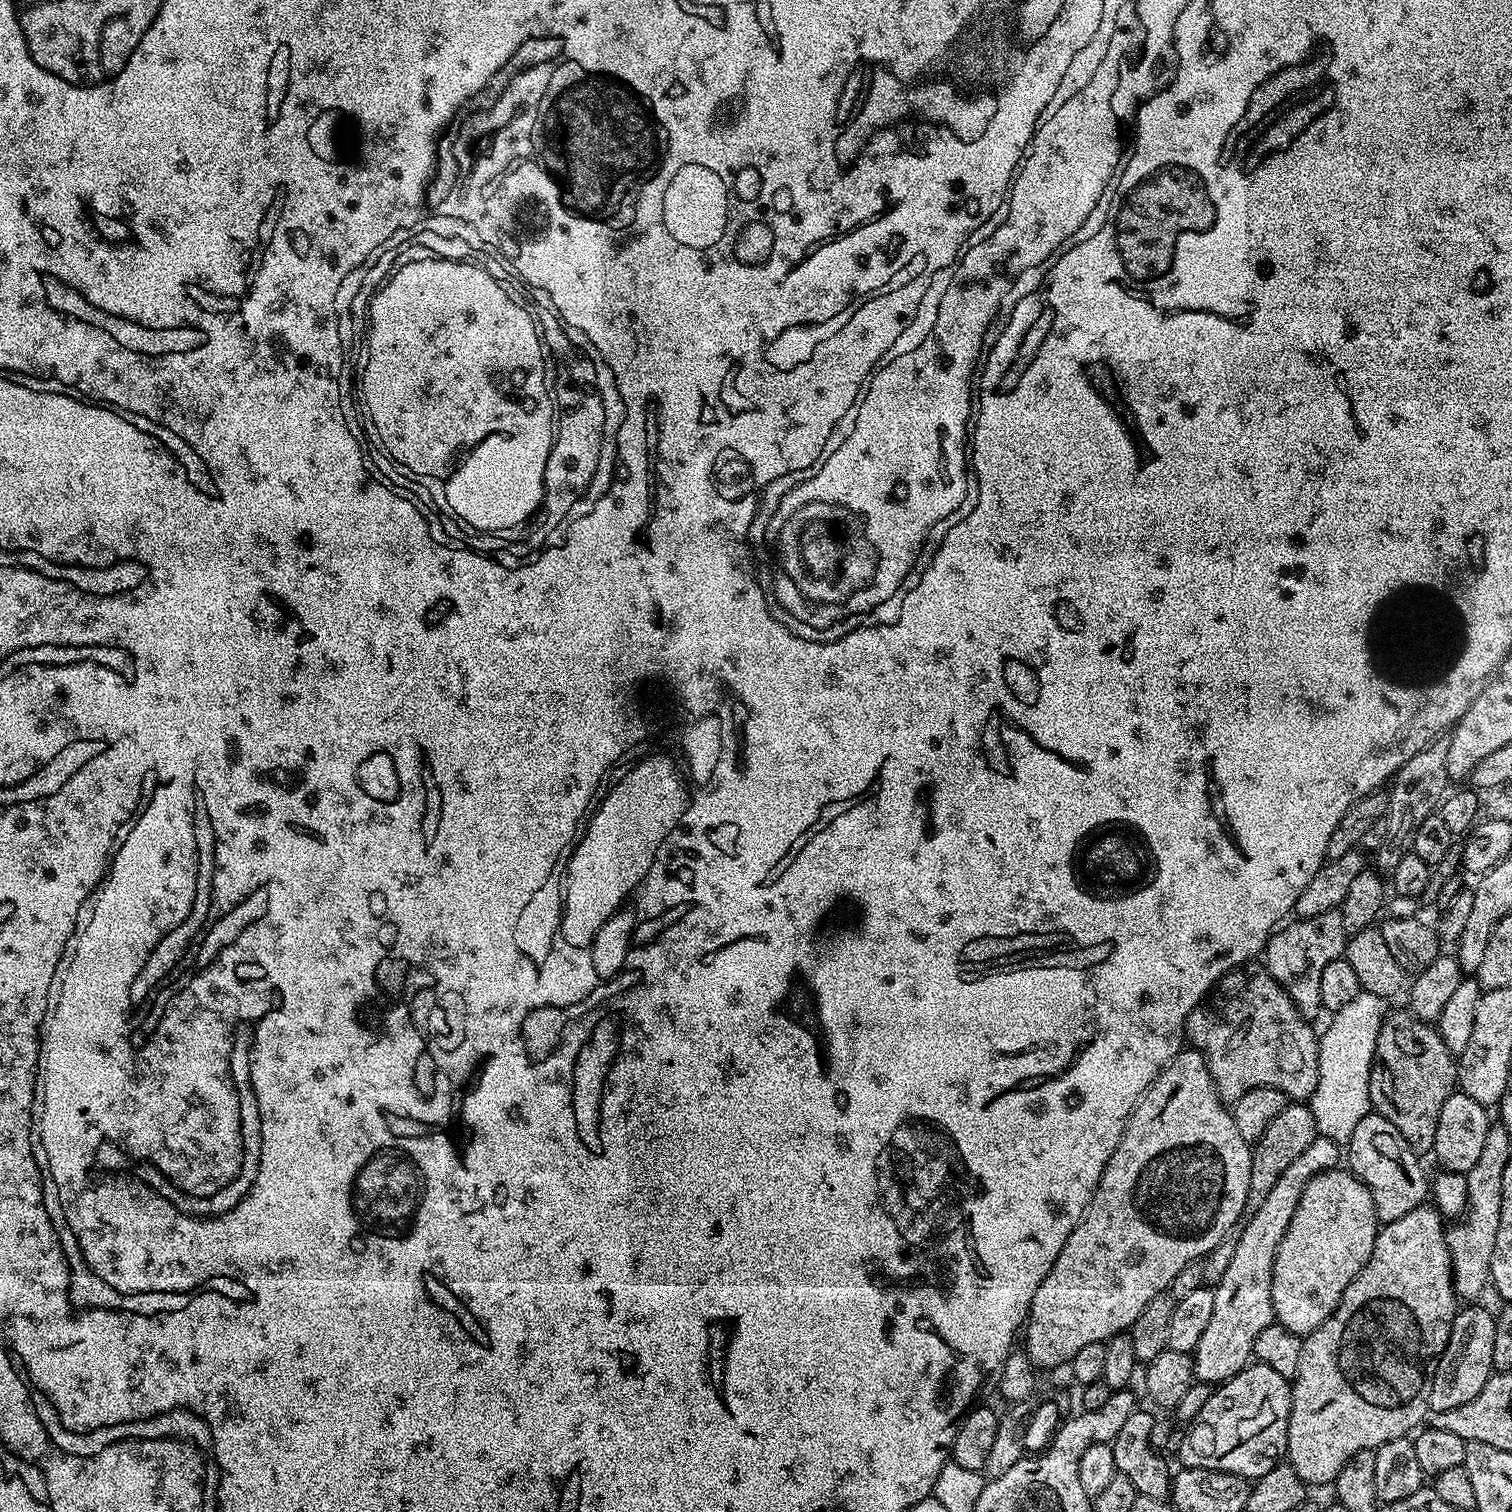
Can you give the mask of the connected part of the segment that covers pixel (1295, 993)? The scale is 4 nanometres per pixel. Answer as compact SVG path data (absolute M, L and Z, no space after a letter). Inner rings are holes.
M1339 910L1318 914L1309 920L1293 919L1277 927L1268 937L1262 953L1263 967L1284 987L1296 1009L1309 1022L1315 1021L1315 1016L1322 1012L1322 970L1343 957L1348 938Z

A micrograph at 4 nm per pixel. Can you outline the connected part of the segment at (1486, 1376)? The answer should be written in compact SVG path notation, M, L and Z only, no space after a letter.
M1464 1306L1459 1309L1452 1323L1444 1353L1440 1356L1434 1370L1430 1386L1428 1407L1432 1412L1454 1410L1454 1406L1463 1406L1470 1398L1478 1398L1478 1390L1494 1375L1494 1334L1496 1333L1496 1316L1484 1308Z

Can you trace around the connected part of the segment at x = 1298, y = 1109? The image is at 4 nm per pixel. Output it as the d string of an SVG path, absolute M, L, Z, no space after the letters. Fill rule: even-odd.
M1289 1102L1286 1110L1282 1110L1282 1114L1274 1117L1274 1122L1270 1122L1266 1134L1262 1134L1262 1138L1258 1138L1258 1142L1251 1145L1250 1190L1246 1198L1246 1206L1240 1215L1241 1221L1254 1218L1254 1214L1258 1214L1258 1206L1266 1202L1266 1194L1270 1194L1270 1189L1277 1184L1278 1178L1305 1152L1306 1146L1314 1142L1316 1135L1318 1133L1314 1114L1307 1103Z

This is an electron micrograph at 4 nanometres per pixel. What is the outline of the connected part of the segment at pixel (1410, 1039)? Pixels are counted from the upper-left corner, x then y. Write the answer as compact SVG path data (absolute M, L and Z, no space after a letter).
M1389 1011L1380 1027L1370 1070L1370 1102L1386 1122L1394 1122L1410 1150L1428 1154L1434 1146L1434 1133L1438 1131L1438 1114L1442 1114L1446 1098L1457 1091L1458 1064L1429 1021L1418 1019L1411 1011L1403 1011Z

